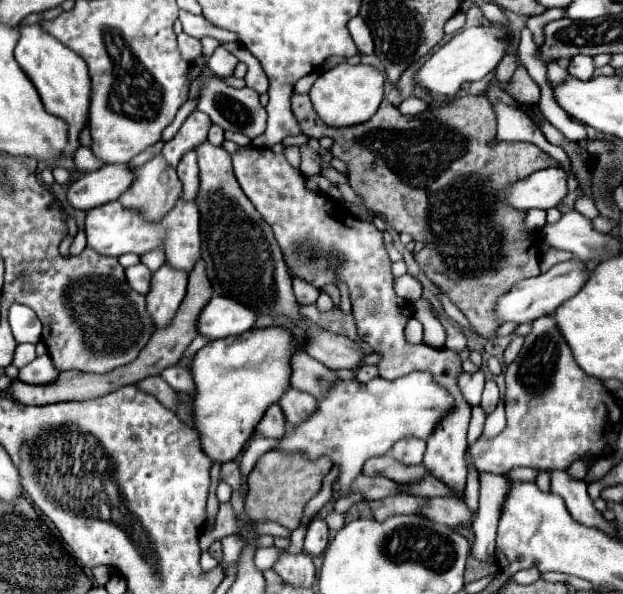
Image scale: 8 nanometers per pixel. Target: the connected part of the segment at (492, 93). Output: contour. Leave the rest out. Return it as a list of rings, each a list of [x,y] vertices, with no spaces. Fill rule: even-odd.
[[[491,86],[485,96],[489,98],[489,102],[493,104],[493,110],[497,114],[497,134],[493,142],[531,142],[531,144],[539,146],[567,170],[568,190],[569,192],[575,190],[578,187],[578,181],[571,172],[569,156],[565,154],[565,150],[549,144],[547,138],[543,136],[543,132],[539,130],[539,126],[521,110],[521,106],[507,92],[503,92],[497,86]]]

